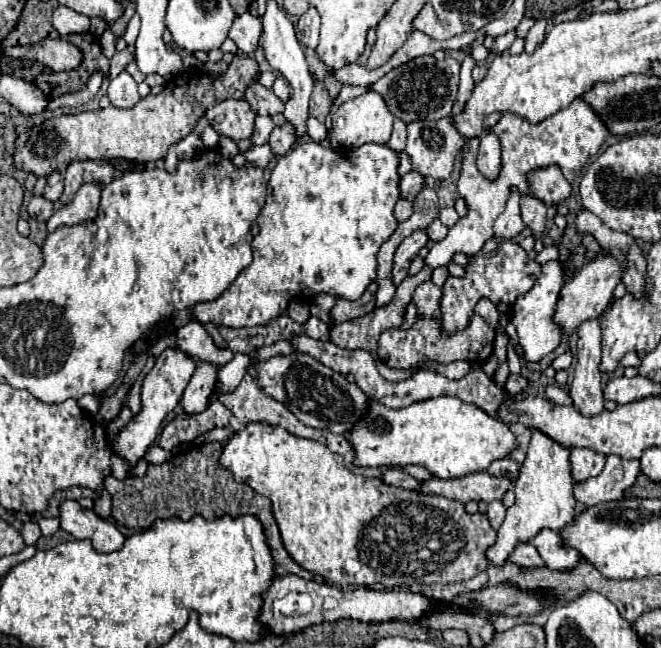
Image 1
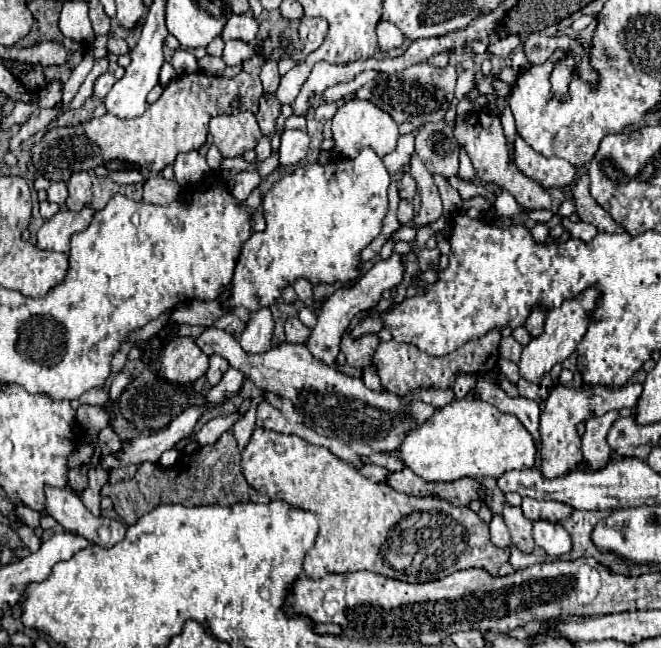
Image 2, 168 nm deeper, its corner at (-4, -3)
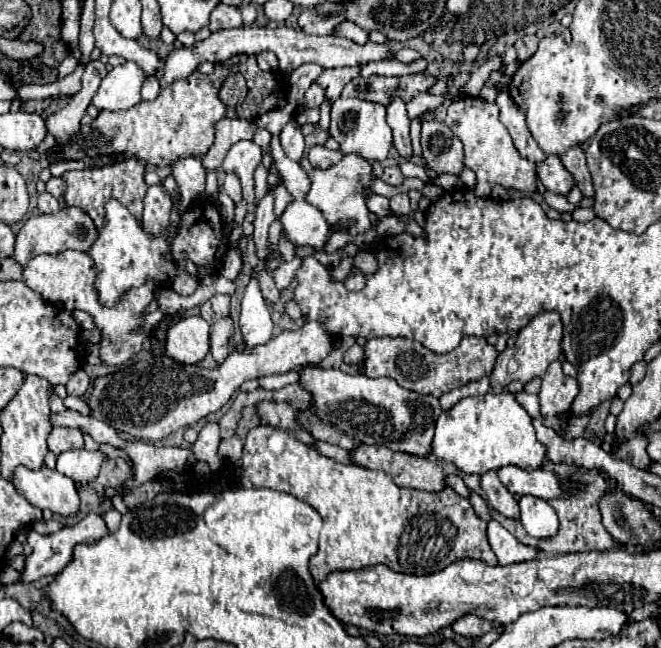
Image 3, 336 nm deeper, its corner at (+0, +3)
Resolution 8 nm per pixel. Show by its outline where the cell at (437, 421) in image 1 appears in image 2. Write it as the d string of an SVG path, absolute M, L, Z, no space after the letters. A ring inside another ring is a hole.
M464 398L446 404L418 430L412 430L398 454L426 482L450 482L464 476L480 480L500 478L508 470L532 468L536 462L536 444L514 414L502 414L496 406L476 398Z

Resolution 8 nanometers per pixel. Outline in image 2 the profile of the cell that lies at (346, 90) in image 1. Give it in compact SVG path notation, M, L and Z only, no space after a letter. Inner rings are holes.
M350 94L350 96L342 98L342 100L338 100L338 102L332 102L332 104L320 104L320 106L316 108L314 118L316 118L318 122L326 122L326 120L330 120L330 118L336 114L336 110L338 110L344 102L348 102L348 100L352 100L352 98L354 98L354 94Z

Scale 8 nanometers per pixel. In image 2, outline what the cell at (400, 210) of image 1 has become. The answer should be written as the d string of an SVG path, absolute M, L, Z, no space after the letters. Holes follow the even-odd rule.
M400 200L400 206L398 206L398 222L400 224L410 224L412 218L414 218L412 202L410 200Z

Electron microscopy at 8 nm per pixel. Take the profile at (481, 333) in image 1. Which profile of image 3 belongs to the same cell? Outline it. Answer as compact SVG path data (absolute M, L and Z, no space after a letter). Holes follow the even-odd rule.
M466 336L458 348L454 348L448 354L434 354L428 348L424 348L420 342L408 340L408 338L370 338L364 346L366 360L364 360L364 374L370 378L382 378L388 376L396 380L402 388L420 392L420 394L432 394L440 398L442 394L464 386L472 380L478 380L482 376L488 376L494 368L498 352L494 346L486 342L482 336Z

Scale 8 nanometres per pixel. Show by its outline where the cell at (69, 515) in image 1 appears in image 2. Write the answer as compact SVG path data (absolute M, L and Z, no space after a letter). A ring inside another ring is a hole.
M46 486L44 490L46 494L46 506L44 510L58 522L64 526L66 532L72 534L80 534L86 540L98 544L98 546L114 546L118 544L124 534L126 534L126 524L110 520L110 518L96 518L92 516L86 506L82 504L80 496L72 490L72 488L54 488L54 486ZM100 528L108 528L108 544L104 542L104 538L100 536Z

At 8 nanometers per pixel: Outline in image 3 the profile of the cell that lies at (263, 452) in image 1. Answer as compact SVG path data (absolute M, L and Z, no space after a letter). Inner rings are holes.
M256 426L248 432L244 442L244 454L240 458L242 474L254 488L272 488L294 494L302 502L310 504L324 520L324 532L320 532L318 552L310 558L310 574L314 580L324 580L334 570L358 570L374 564L384 564L402 574L434 574L448 564L464 558L476 558L488 566L496 566L496 554L486 538L486 522L480 520L470 502L458 496L452 488L442 492L424 492L414 488L398 488L392 478L378 470L362 466L346 466L320 454L314 446L302 444L290 432L272 426Z

